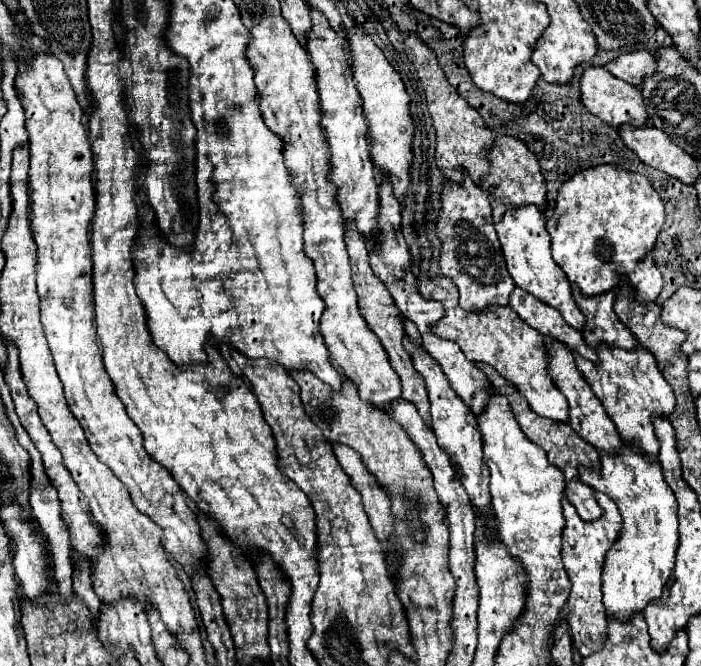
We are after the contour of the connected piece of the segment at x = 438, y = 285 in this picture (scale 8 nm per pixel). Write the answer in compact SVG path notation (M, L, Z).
M444 276L426 280L418 278L418 292L424 298L442 302L444 306L444 316L432 324L432 332L436 332L436 336L456 342L468 360L494 366L500 376L504 376L524 394L536 414L558 422L568 422L568 402L546 372L548 356L544 350L544 336L540 336L540 332L528 328L528 324L524 324L524 320L520 320L508 306L492 304L492 308L484 308L484 312L462 310L458 304L458 288Z

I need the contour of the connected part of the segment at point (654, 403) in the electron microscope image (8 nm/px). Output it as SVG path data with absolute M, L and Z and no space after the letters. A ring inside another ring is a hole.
M600 342L594 350L598 354L598 364L588 362L582 356L576 356L576 352L574 352L578 370L588 380L594 394L600 398L608 416L614 420L618 434L624 440L638 444L646 454L656 456L658 440L654 436L650 418L652 418L652 414L662 414L662 416L672 414L674 404L676 404L674 392L672 392L670 384L664 380L662 372L658 370L656 358L652 356L652 352L648 352L648 348L644 350L642 344L636 344L636 348L632 348L632 350L624 350L624 348L616 348L616 346Z

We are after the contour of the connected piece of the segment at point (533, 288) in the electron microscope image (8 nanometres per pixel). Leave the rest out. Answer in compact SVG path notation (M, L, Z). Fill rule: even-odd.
M528 204L524 208L508 208L508 212L504 212L502 220L494 226L502 244L502 254L506 258L506 268L510 272L510 276L514 278L514 284L520 286L522 290L530 292L532 296L536 296L538 300L552 304L556 310L562 312L564 320L568 320L570 326L582 330L584 326L584 314L580 312L580 308L576 306L574 298L572 298L572 290L570 290L570 282L564 276L562 268L552 260L552 252L550 252L550 236L546 230L546 214Z

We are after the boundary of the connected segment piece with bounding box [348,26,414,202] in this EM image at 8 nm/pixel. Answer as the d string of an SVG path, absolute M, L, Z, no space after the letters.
M356 26L356 30L348 32L348 42L350 42L350 54L354 62L354 80L356 88L364 100L364 116L368 120L368 134L370 134L370 154L374 166L382 172L388 174L394 186L396 198L402 202L402 196L408 186L408 170L412 164L412 118L408 112L410 98L406 94L406 88L398 76L398 72L390 66L390 62L384 58L382 50L370 40L368 34L364 34L362 28Z

